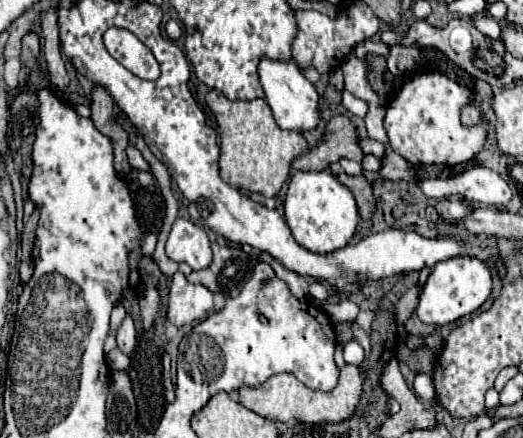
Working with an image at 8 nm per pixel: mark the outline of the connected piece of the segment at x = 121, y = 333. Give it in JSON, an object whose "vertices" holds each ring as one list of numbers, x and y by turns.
{"vertices":[[130,317,124,319,124,323,120,325,118,329,118,335,116,335,116,341,118,341,118,349,124,353,124,355,132,355,134,347,136,347,136,329,134,329,134,321]]}

